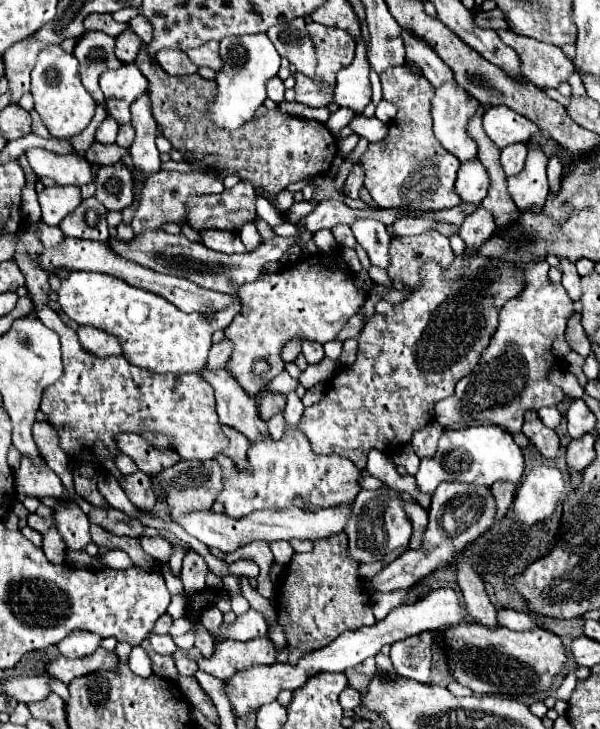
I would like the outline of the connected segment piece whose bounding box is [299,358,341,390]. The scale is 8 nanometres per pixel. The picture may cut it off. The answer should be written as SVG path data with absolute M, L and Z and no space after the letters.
M323 358L319 364L315 364L315 366L307 366L307 370L301 372L301 376L299 376L299 384L301 384L305 390L309 390L309 388L313 388L315 384L321 384L323 380L331 378L339 368L341 368L341 362L339 362L339 360Z

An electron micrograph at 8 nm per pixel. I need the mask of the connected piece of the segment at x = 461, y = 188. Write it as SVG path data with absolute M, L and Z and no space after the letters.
M477 158L469 164L461 164L455 182L455 192L463 202L481 204L481 200L487 196L487 188L489 176Z

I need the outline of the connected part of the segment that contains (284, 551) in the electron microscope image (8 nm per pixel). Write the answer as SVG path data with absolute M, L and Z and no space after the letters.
M287 541L271 542L270 548L273 553L274 562L283 566L289 564L294 550Z

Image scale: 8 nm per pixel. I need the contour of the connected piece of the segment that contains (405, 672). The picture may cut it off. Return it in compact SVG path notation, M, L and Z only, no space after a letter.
M421 632L409 640L391 646L391 660L397 674L417 682L429 682L431 678L431 644L433 632Z

